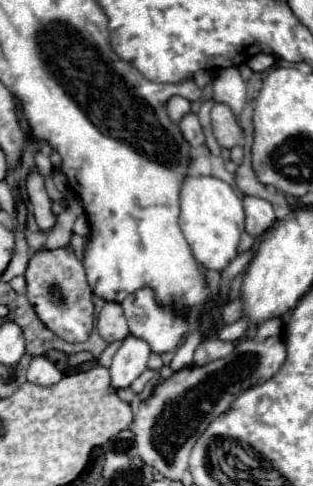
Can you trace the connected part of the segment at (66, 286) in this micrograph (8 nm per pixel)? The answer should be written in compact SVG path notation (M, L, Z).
M70 246L56 250L38 250L26 268L26 296L38 318L66 342L86 342L94 328L92 290L86 282L84 266Z

